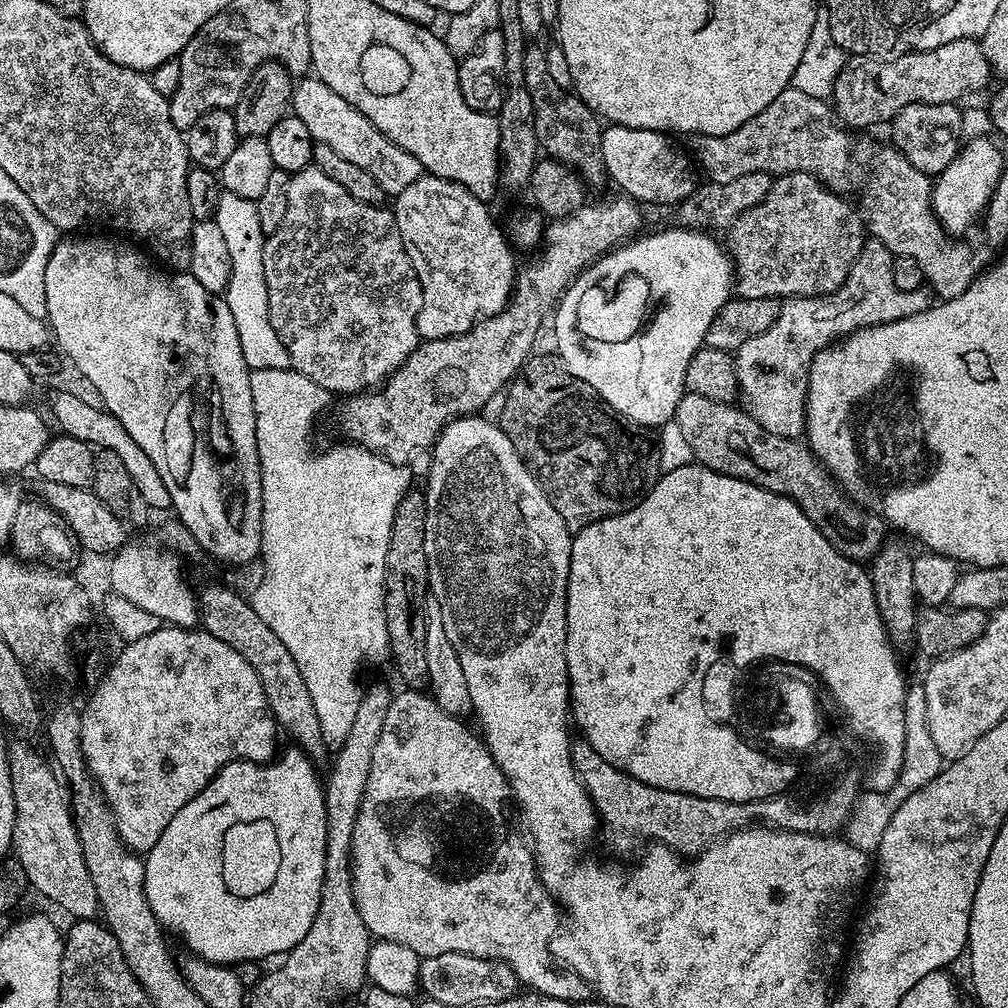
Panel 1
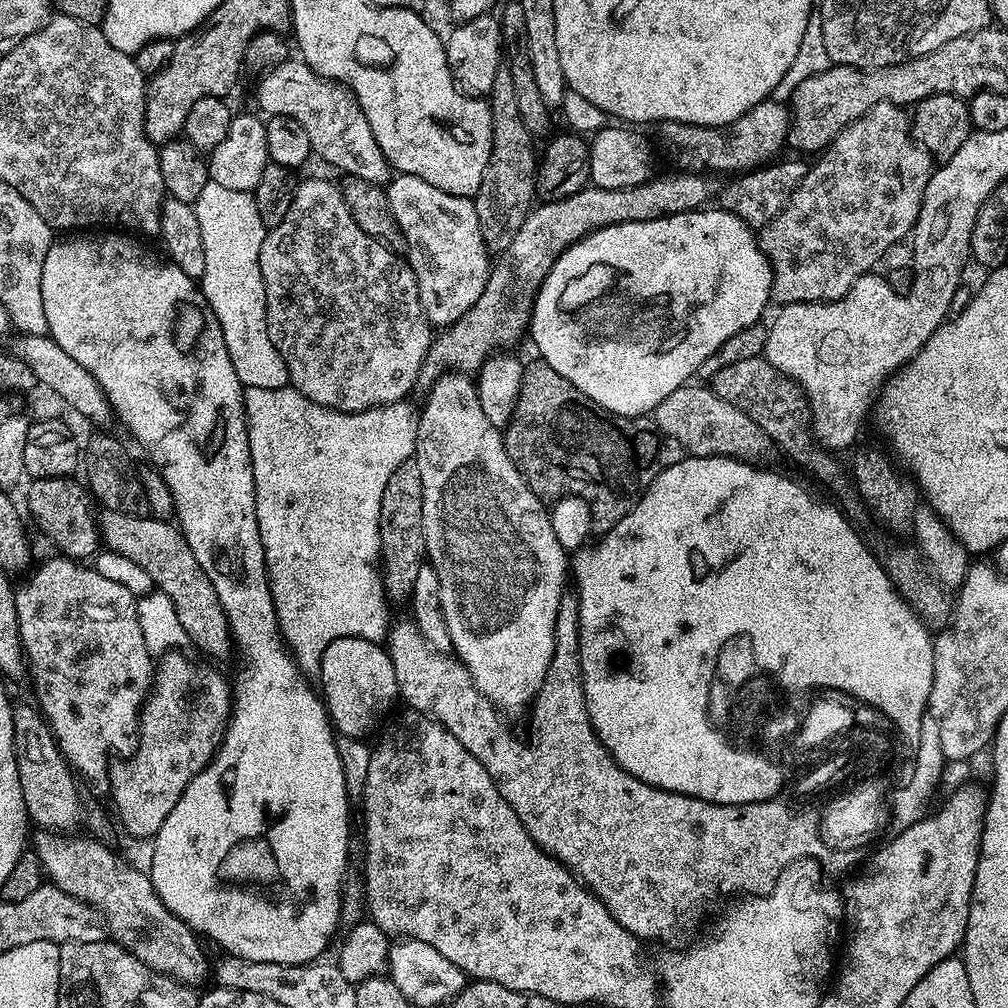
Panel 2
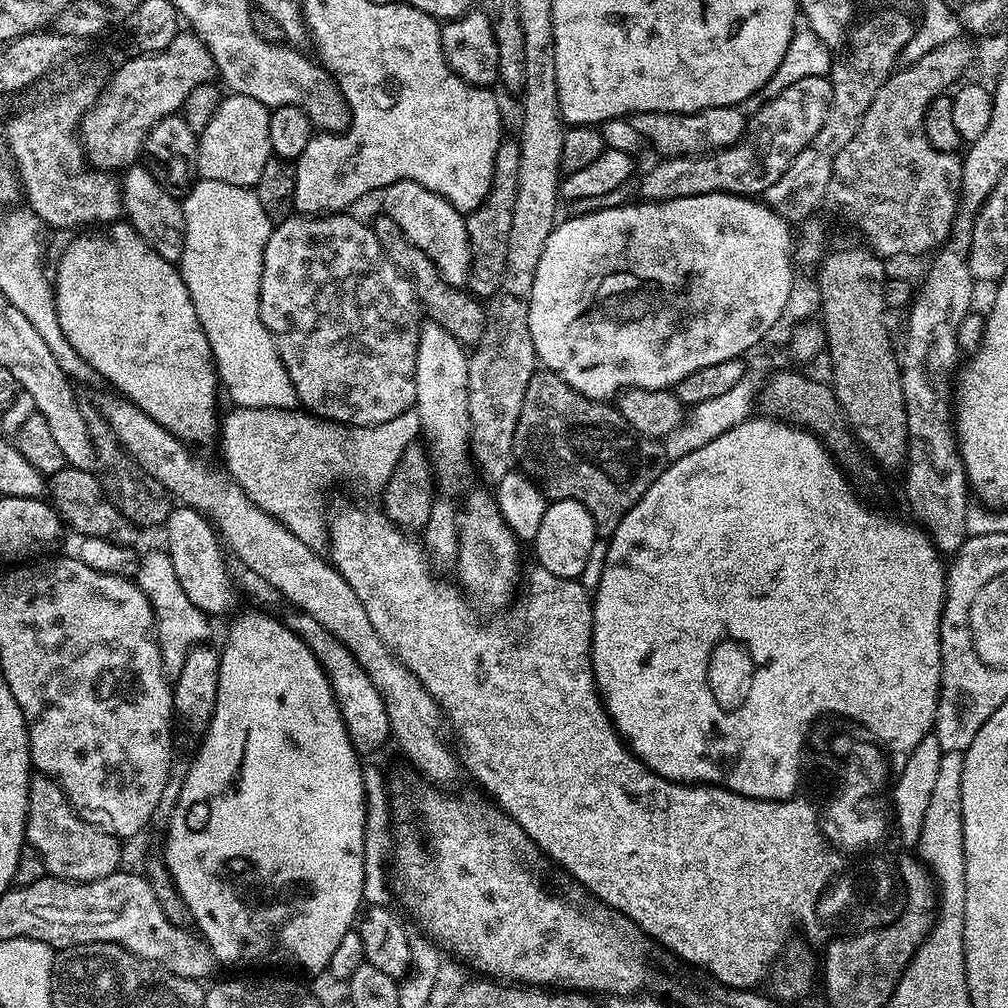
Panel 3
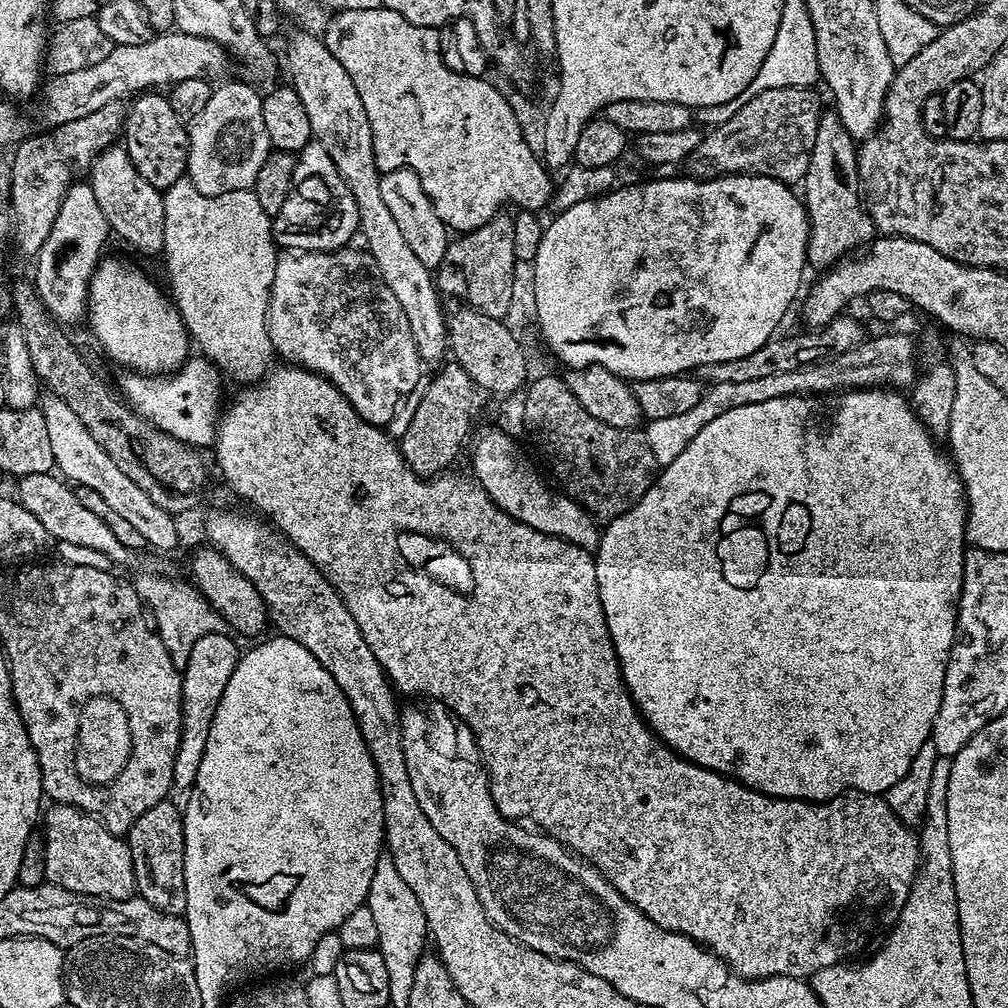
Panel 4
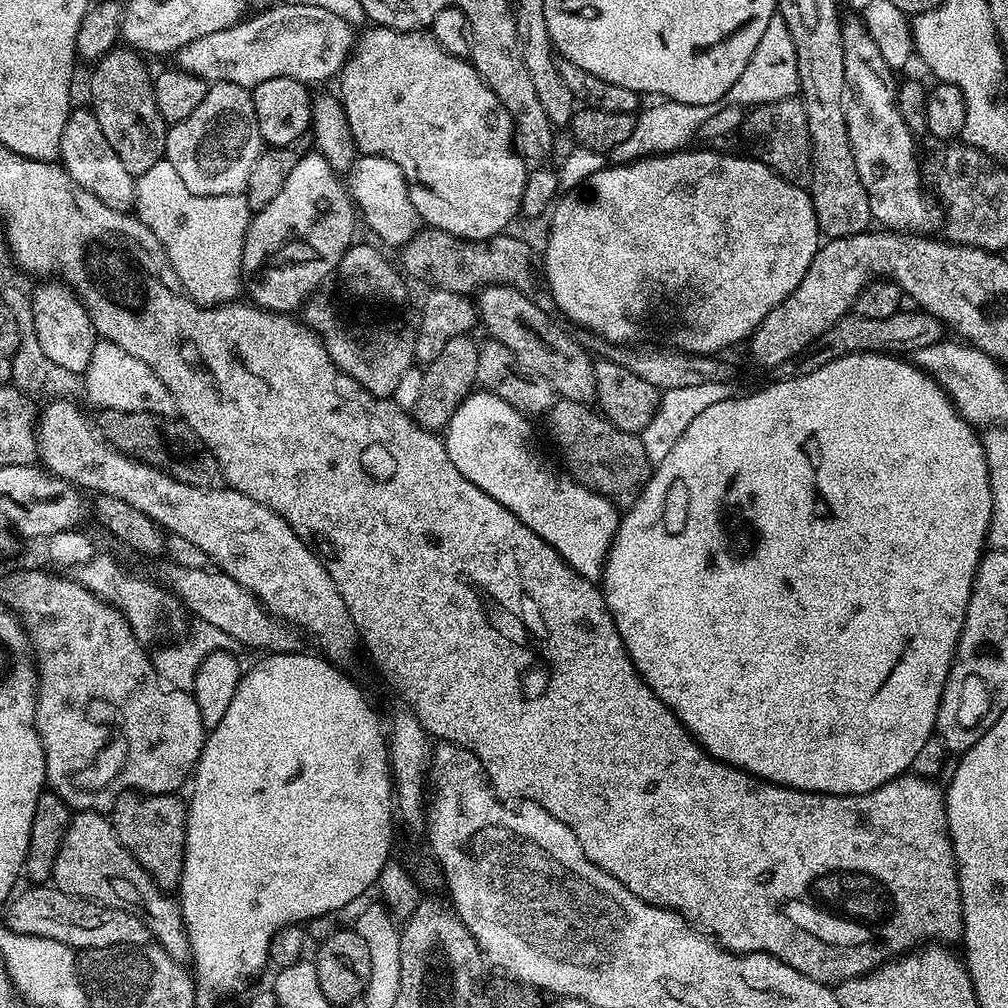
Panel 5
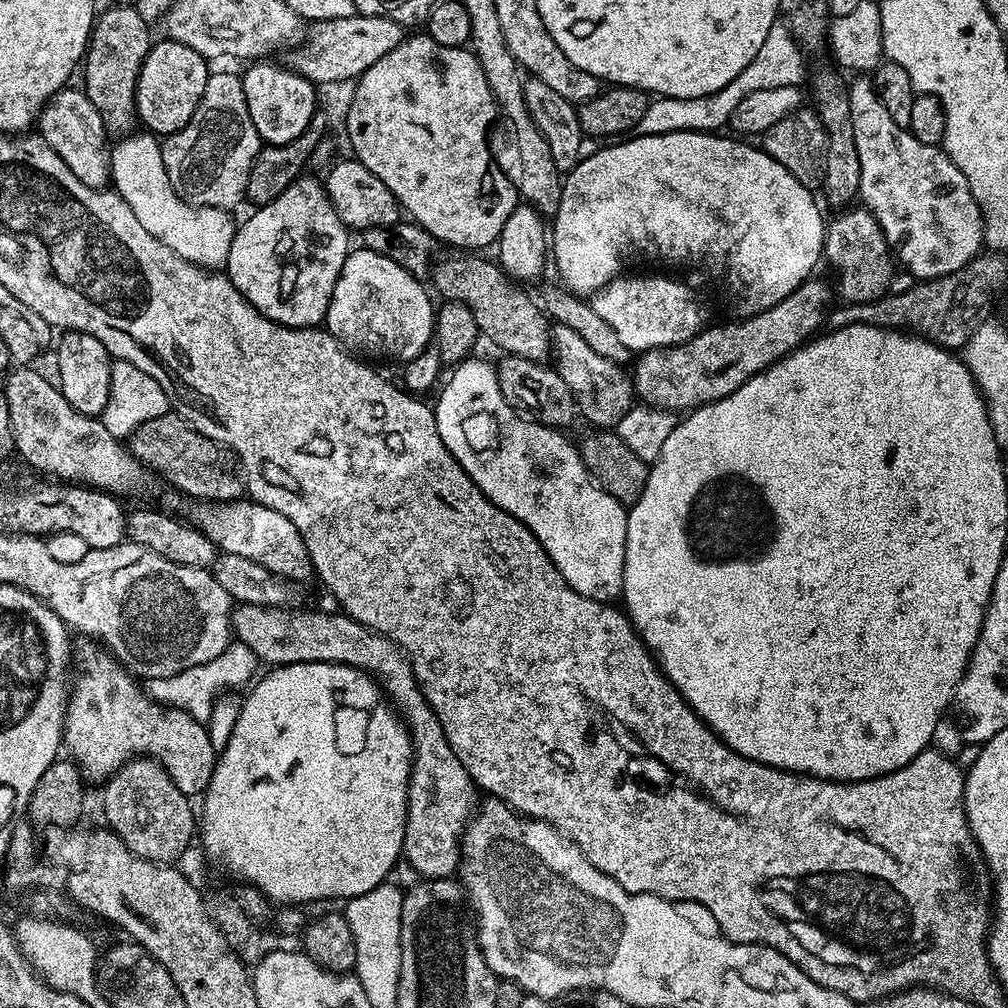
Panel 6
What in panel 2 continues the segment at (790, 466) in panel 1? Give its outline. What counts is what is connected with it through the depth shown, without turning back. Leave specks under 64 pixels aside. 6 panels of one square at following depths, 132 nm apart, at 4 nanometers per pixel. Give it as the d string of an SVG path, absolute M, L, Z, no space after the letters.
M697 382L683 384L670 398L656 407L654 424L667 439L682 442L688 456L727 456L743 460L753 466L759 465L774 452L772 439L742 410L730 406L711 387L704 388Z

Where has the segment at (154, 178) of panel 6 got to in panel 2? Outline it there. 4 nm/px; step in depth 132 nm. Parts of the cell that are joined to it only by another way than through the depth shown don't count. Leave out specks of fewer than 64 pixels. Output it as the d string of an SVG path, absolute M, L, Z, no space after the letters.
M210 182L202 194L198 194L194 207L206 258L204 273L198 277L198 283L218 318L230 362L234 362L234 372L245 389L289 387L286 362L282 354L278 354L274 342L270 342L266 330L266 290L260 269L260 251L266 229L262 218L258 218L255 195Z

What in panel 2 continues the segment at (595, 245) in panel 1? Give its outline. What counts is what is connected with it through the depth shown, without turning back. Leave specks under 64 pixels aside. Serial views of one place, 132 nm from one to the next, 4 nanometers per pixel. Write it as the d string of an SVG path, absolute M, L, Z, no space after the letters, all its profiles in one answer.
M680 170L675 174L677 176L657 175L655 178L647 180L645 184L630 186L629 188L610 188L607 186L595 188L595 186L589 186L565 200L550 200L537 203L532 211L529 212L528 217L522 222L518 234L514 234L514 242L510 242L510 246L506 251L499 253L492 269L492 277L488 280L486 290L482 290L482 298L478 298L478 302L473 308L466 310L466 314L461 320L447 325L441 331L444 333L441 336L439 333L433 339L432 344L428 347L428 353L420 371L419 387L421 389L424 387L424 390L431 389L438 377L444 375L445 372L479 373L480 368L484 365L484 361L493 355L497 349L511 349L513 347L511 344L523 332L525 335L529 331L530 313L534 301L533 294L539 291L557 258L567 248L574 246L579 240L589 236L591 232L598 232L611 224L650 222L654 218L666 218L674 214L682 214L683 212L694 212L705 207L711 201L708 199L711 198L712 192L714 196L714 194L721 191L721 182L716 181L719 179L713 178L711 175L697 174L687 170Z

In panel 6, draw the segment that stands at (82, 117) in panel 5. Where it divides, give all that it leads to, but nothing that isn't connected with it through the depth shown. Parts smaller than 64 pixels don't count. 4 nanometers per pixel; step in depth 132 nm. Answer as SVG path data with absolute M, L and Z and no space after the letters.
M66 86L45 104L38 117L38 135L70 166L78 182L86 182L91 188L102 188L109 183L112 174L110 140L94 102L79 87Z

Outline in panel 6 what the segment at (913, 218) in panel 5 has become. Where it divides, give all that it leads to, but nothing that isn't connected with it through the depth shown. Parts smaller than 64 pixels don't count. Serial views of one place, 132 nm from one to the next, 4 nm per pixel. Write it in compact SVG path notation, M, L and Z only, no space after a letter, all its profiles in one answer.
M860 74L855 79L853 84L847 85L847 89L850 122L854 130L854 146L858 150L860 167L858 196L863 207L872 213L895 259L904 263L905 270L912 278L917 281L937 280L940 276L949 276L962 270L973 258L980 255L985 247L984 219L962 170L954 166L951 158L944 153L943 147L918 142L918 138L914 138L908 129L898 126L898 122L890 118L886 106L882 106L867 75Z

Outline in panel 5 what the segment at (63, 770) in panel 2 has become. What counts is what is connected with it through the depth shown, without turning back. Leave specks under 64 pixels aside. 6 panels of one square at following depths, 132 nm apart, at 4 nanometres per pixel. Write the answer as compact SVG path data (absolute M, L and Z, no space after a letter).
M80 810L68 823L66 834L62 838L62 846L58 850L58 858L54 862L51 883L59 890L71 896L79 896L82 900L95 900L107 908L121 908L138 918L142 918L148 927L149 937L166 950L175 960L187 961L190 956L188 930L184 925L184 915L180 909L179 899L161 889L152 880L152 876L124 848L115 836L111 819L107 815L99 816L96 810Z

